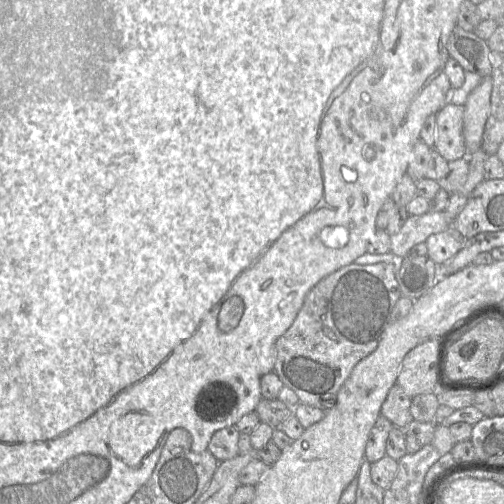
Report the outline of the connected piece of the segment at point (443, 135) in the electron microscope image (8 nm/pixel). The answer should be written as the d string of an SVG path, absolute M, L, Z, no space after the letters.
M447 102L436 114L434 149L448 162L467 157L463 136L465 105Z

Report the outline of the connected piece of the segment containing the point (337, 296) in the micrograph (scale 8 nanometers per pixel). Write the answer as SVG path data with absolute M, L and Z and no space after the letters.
M351 263L321 279L305 296L295 320L275 342L274 370L283 384L291 388L299 403L328 410L334 406L337 394L356 364L372 353L382 333L390 324L391 313L402 297L396 279L396 264Z

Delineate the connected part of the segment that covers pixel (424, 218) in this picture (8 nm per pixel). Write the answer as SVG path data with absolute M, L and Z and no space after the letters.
M445 211L427 212L422 215L410 215L400 231L391 236L391 250L397 258L408 256L410 249L427 238L442 232L452 225Z

